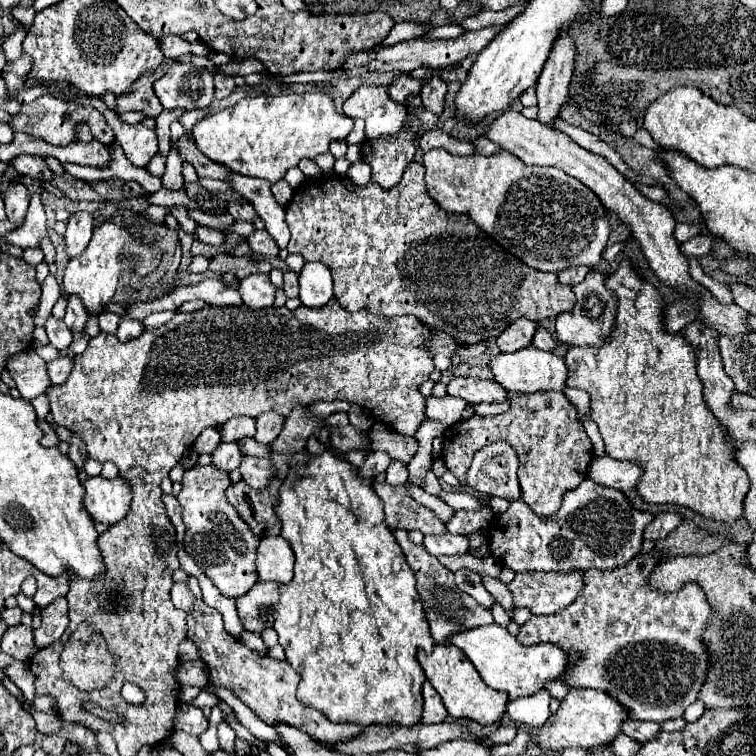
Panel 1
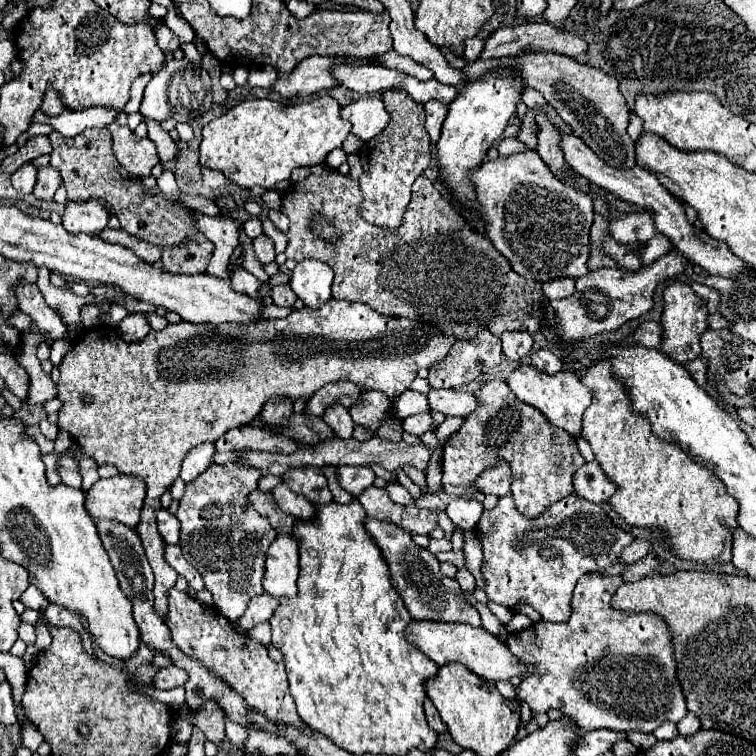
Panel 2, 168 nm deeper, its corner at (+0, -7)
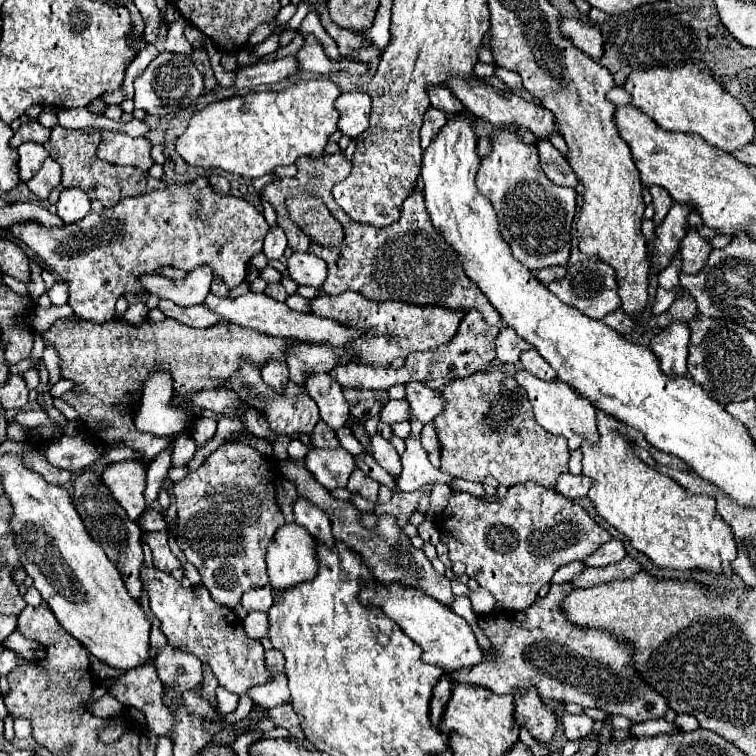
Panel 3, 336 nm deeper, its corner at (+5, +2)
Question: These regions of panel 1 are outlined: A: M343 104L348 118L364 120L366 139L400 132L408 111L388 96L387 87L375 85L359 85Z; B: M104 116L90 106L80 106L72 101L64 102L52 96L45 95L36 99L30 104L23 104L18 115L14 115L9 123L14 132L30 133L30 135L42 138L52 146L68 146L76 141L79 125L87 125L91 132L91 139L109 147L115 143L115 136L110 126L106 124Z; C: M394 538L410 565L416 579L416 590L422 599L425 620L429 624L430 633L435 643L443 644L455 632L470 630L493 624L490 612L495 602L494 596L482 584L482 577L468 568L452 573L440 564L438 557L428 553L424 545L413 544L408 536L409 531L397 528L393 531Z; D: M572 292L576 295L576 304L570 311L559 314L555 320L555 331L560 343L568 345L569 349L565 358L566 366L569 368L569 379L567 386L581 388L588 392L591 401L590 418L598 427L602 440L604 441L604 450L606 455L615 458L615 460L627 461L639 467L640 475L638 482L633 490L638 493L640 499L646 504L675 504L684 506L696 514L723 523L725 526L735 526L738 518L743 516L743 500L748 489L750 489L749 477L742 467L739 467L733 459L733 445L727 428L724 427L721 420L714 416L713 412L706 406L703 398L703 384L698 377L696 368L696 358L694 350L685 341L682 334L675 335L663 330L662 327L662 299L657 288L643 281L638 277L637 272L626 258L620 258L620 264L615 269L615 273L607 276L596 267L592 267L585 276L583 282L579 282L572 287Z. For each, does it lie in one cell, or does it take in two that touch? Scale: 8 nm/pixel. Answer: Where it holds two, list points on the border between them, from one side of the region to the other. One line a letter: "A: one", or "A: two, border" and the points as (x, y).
A: one
B: one
C: two, border (453, 573), (454, 582), (482, 606), (489, 609)
D: two, border (608, 276), (605, 285), (616, 296), (612, 327), (598, 345), (569, 347)

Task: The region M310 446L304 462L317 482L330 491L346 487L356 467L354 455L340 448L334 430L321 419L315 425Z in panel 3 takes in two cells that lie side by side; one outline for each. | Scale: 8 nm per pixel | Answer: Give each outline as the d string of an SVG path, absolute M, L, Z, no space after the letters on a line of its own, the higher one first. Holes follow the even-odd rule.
M321 419L315 425L315 432L313 432L310 440L310 446L318 449L337 449L337 447L340 447L334 430L329 428L326 422L321 422Z
M311 447L304 457L306 469L327 490L344 488L355 470L354 455L344 448L318 449Z

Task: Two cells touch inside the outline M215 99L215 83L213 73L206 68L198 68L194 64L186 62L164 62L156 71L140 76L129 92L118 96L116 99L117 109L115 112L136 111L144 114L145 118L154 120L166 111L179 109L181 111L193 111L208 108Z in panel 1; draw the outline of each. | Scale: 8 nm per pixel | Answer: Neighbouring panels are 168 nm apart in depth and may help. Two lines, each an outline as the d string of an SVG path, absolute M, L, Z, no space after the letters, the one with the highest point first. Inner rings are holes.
M166 61L156 71L140 76L133 87L129 89L129 92L117 97L115 112L119 115L124 112L136 111L141 112L145 118L151 120L158 118L165 108L162 107L162 103L159 103L158 97L155 96L153 85L155 80L162 77L171 64L172 62Z
M172 62L153 89L162 107L169 110L193 111L208 108L215 99L213 73L186 62Z

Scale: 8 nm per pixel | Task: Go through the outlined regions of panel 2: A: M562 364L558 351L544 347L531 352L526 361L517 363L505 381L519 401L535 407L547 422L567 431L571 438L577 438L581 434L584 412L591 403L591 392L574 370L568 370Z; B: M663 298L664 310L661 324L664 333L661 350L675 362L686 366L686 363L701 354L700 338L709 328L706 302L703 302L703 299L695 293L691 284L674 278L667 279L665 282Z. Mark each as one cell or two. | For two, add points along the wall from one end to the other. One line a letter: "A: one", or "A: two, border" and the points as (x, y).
A: two, border (526, 360), (545, 373), (557, 373), (565, 369)
B: one

